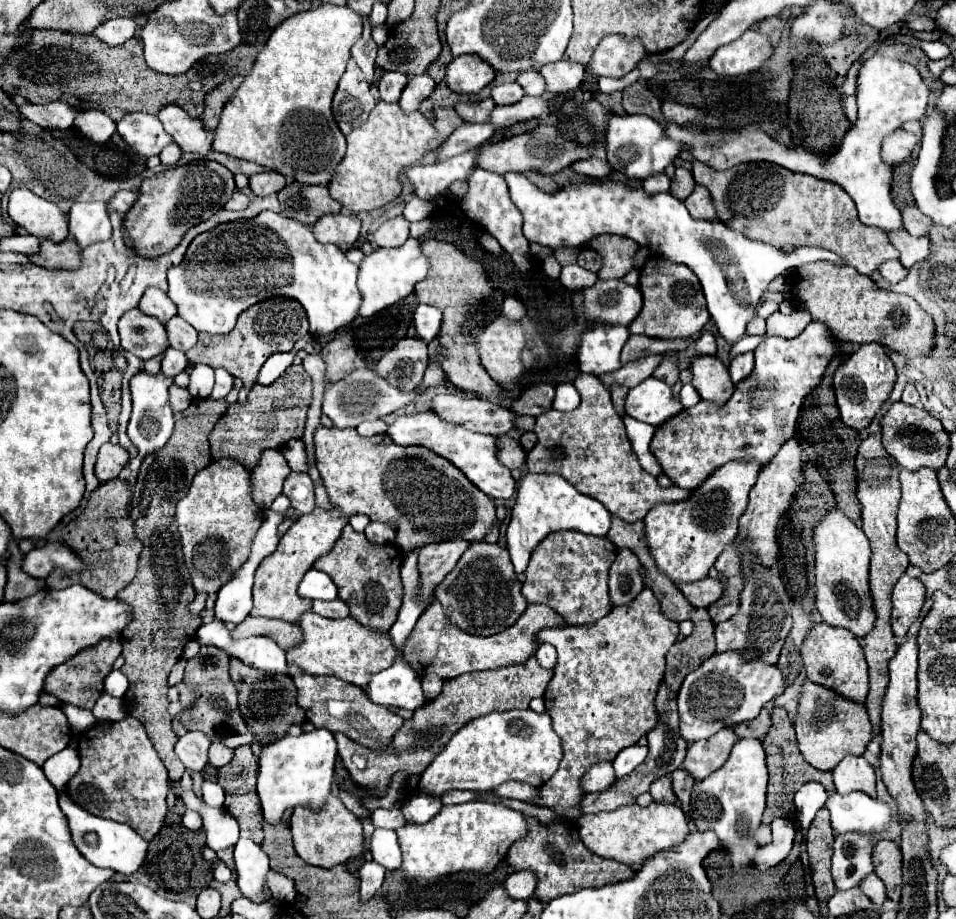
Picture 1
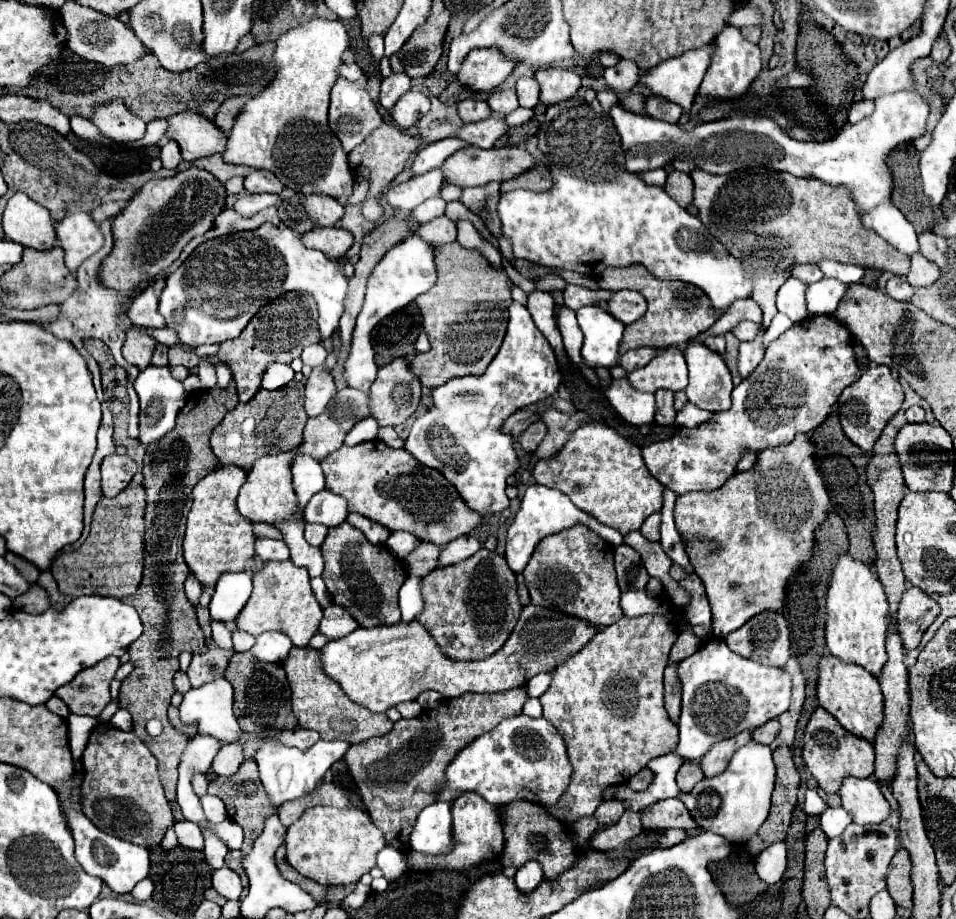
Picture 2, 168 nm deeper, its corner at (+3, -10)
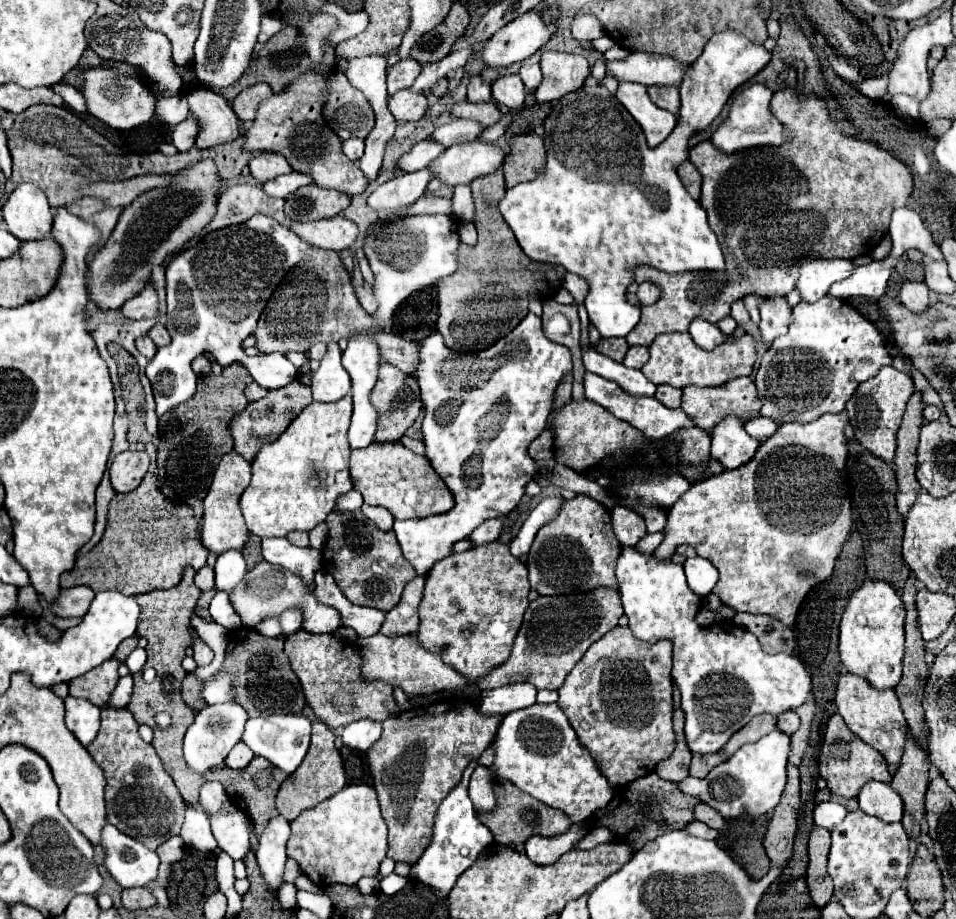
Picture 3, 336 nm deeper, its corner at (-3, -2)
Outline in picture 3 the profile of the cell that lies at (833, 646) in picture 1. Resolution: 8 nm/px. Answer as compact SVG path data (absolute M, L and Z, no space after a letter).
M844 672L844 674L840 674L838 688L836 688L836 706L838 706L838 714L844 718L846 726L860 740L864 740L866 744L876 748L888 762L890 772L894 774L900 766L900 758L904 752L904 740L908 736L908 724L906 724L906 718L902 714L902 708L898 704L894 690L874 692L874 688L870 688L870 684L866 684L866 680L862 680L860 676Z

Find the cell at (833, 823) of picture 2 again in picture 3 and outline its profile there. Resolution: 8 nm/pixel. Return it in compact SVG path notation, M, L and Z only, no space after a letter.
M820 802L814 808L814 822L826 830L832 830L836 824L844 820L846 814L848 810L838 802Z

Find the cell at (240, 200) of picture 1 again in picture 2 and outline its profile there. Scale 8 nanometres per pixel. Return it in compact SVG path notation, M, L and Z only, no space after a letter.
M244 194L236 200L236 204L232 206L240 216L248 218L248 216L254 216L258 214L260 210L276 204L280 200L280 196L276 194Z

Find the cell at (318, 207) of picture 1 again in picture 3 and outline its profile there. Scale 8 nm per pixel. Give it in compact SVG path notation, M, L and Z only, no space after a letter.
M316 184L302 186L286 198L286 216L298 222L332 218L350 206L350 196Z

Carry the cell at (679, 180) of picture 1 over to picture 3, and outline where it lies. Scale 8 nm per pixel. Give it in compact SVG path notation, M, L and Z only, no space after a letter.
M686 160L686 162L684 162L680 168L678 168L678 176L680 176L682 184L686 186L686 190L690 192L690 196L692 196L694 200L698 200L698 198L700 198L702 176L700 176L700 172L694 168L694 164Z

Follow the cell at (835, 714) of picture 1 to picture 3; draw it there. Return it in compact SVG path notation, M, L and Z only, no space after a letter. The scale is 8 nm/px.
M834 714L828 722L828 730L826 730L822 754L820 754L820 776L826 780L832 794L838 794L844 798L856 798L862 786L870 780L878 780L878 782L892 780L892 774L888 772L888 764L880 756L880 752L870 748L858 736L854 736L854 732L850 732L850 728L844 724L840 714Z

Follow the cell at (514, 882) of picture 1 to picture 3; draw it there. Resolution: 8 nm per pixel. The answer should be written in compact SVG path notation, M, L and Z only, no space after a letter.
M572 824L570 830L558 834L558 836L530 836L530 840L526 840L526 856L536 862L536 864L554 864L562 854L570 852L574 848L574 844L584 836L582 834L582 826L580 824Z

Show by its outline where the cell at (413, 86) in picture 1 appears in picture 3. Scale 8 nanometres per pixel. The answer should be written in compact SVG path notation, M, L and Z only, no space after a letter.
M398 90L398 94L390 96L388 108L394 114L396 122L414 122L420 120L428 108L426 96L418 96L410 90Z

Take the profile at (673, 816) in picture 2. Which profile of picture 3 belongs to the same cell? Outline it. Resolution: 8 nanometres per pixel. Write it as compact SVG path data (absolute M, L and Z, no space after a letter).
M698 804L696 810L694 810L694 814L696 814L696 820L708 824L714 830L724 830L726 828L726 820L722 818L722 814L716 812L714 808L706 806L706 804Z

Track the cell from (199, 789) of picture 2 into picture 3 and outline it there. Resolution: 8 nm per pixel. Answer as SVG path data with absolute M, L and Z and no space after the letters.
M206 782L202 786L202 790L200 790L200 802L198 802L198 806L206 814L214 816L214 814L220 814L220 808L222 808L224 800L226 800L226 790L222 788L222 784L218 784L218 782Z

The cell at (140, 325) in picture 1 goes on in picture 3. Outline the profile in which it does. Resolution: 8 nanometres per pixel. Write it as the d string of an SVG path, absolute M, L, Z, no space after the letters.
M140 336L140 338L136 340L136 348L138 348L138 352L140 352L142 356L146 356L148 360L156 354L156 346L154 346L154 342L152 342L148 336Z

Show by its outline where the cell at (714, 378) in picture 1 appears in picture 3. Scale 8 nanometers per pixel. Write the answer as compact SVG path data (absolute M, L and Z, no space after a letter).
M696 318L696 320L690 324L688 332L690 332L692 340L694 340L700 348L704 348L704 350L714 350L718 344L722 344L722 338L726 338L716 324L710 324L710 322L702 320L702 318Z

